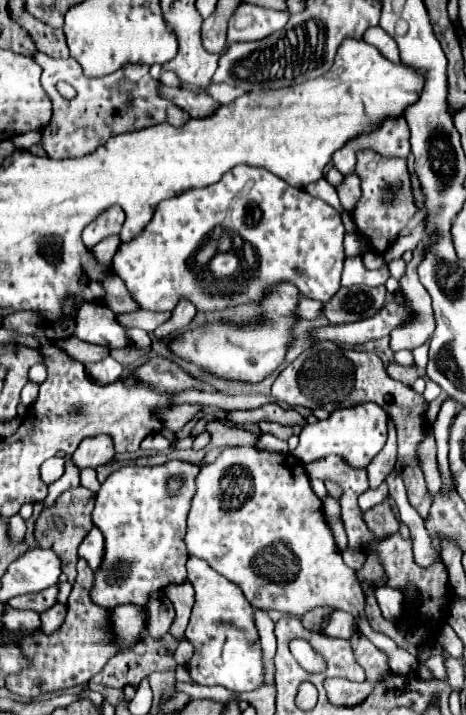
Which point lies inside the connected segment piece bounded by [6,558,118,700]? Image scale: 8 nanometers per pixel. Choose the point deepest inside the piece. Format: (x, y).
(79, 649)

